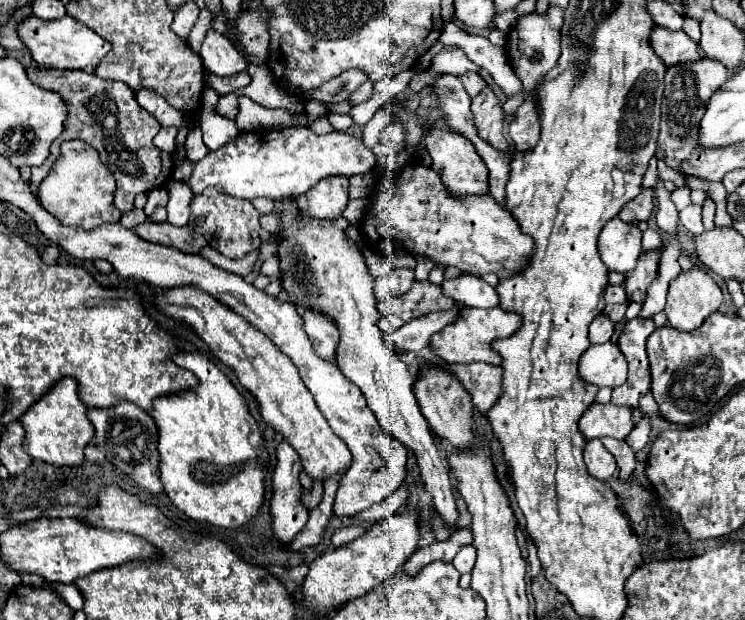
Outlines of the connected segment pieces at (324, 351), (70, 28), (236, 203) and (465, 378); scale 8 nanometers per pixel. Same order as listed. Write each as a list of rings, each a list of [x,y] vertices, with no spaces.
[[[302,308],[300,318],[316,356],[328,362],[336,362],[336,350],[340,342],[340,330],[336,322],[324,312],[316,312],[312,308]]]
[[[36,16],[24,20],[18,26],[18,34],[26,48],[30,50],[32,58],[38,62],[38,66],[48,66],[56,70],[86,70],[94,72],[94,68],[100,64],[100,60],[112,50],[112,44],[92,32],[92,28],[84,28],[84,24],[78,18],[66,16],[56,22],[40,20]]]
[[[206,188],[202,194],[194,196],[190,202],[190,220],[188,226],[206,236],[208,244],[222,252],[228,258],[242,258],[250,250],[260,246],[260,222],[258,222],[258,212],[252,206],[250,200],[228,196],[220,192],[218,188]]]
[[[472,362],[472,364],[444,364],[458,380],[464,384],[464,388],[472,394],[474,406],[478,406],[480,412],[488,412],[502,396],[502,378],[504,368],[492,366],[484,362]]]

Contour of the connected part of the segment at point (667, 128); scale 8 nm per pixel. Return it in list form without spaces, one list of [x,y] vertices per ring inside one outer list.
[[[700,48],[702,58],[692,64],[678,64],[676,68],[668,68],[666,88],[664,88],[664,104],[662,104],[662,122],[660,122],[660,136],[658,136],[658,150],[656,158],[664,160],[670,168],[678,174],[686,156],[700,150],[700,120],[706,112],[706,104],[716,90],[724,86],[728,80],[728,70],[720,62],[708,60]]]

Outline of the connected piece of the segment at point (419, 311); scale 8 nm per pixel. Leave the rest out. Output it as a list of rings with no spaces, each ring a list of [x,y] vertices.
[[[424,280],[424,282],[414,282],[406,294],[400,294],[390,302],[378,304],[378,312],[382,316],[394,314],[404,322],[410,322],[412,318],[418,318],[436,310],[448,310],[452,306],[454,306],[454,300],[444,296],[438,284]]]

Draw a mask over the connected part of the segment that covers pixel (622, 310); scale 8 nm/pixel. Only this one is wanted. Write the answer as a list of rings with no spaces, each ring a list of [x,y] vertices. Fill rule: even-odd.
[[[626,300],[626,302],[622,302],[622,304],[606,306],[604,310],[608,312],[608,316],[610,316],[614,322],[620,322],[620,320],[624,320],[624,314],[626,314],[626,308],[628,308],[628,304],[630,304],[630,300]]]

